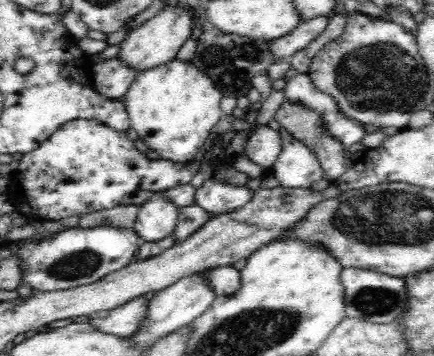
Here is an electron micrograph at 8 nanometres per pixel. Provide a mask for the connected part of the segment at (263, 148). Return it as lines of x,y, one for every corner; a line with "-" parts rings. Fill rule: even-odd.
259,125
243,150
253,163
269,169
280,154
281,144
279,131
273,131
268,125

